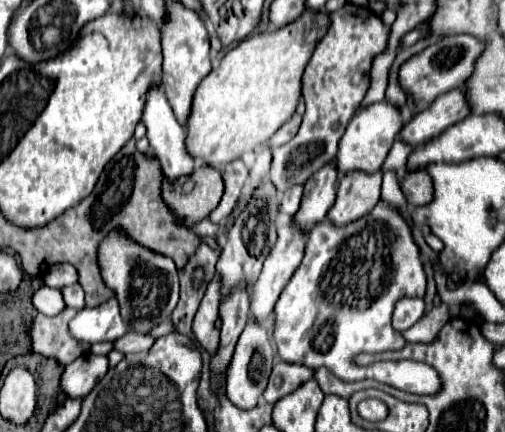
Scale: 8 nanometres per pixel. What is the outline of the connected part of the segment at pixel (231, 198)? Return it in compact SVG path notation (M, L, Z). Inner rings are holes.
M234 160L232 164L228 164L224 170L222 170L222 180L224 180L224 194L222 194L222 200L220 204L216 206L216 210L208 216L212 222L224 222L230 212L234 210L236 206L236 200L240 196L240 190L244 186L248 178L248 168L244 166L242 160Z

